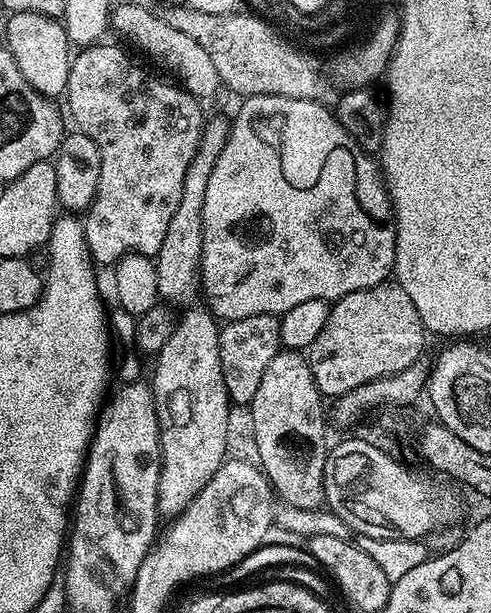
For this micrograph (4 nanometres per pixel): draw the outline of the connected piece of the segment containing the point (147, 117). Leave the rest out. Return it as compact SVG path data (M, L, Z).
M97 42L81 47L73 55L66 101L68 100L69 113L67 112L67 115L70 117L70 120L70 115L72 115L72 120L76 123L73 125L82 134L86 134L86 138L91 138L94 146L98 146L98 154L102 154L102 174L98 178L96 197L83 217L86 246L97 265L103 266L103 264L108 264L108 266L115 266L123 256L131 252L137 252L143 256L151 256L153 258L158 254L158 250L162 246L162 238L166 238L166 230L170 227L170 218L174 218L174 210L178 210L178 202L182 202L182 184L186 182L186 170L190 170L190 162L194 162L194 154L200 145L200 139L204 133L206 115L204 116L203 110L200 109L203 108L201 101L190 95L185 88L181 88L179 84L169 82L167 79L164 79L164 81L159 80L156 76L151 76L142 65L135 64L118 45L104 43Z

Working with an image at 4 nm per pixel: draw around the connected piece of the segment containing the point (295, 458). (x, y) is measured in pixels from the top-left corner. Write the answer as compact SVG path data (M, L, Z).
M282 350L274 358L274 362L270 362L270 366L266 366L266 374L262 374L262 382L258 385L258 394L254 394L250 405L250 411L252 411L252 436L256 439L256 452L260 455L258 464L264 475L267 476L269 484L272 485L273 493L275 493L283 503L289 504L290 506L298 506L302 510L314 512L323 509L326 504L324 501L324 471L328 465L328 453L330 451L328 432L324 429L324 420L326 424L326 400L325 397L321 396L318 386L314 382L314 376L310 370L307 359L305 359L299 351Z

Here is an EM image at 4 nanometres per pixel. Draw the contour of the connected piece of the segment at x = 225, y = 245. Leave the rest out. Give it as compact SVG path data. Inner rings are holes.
M250 96L243 101L240 113L236 121L231 121L226 138L226 146L222 146L222 154L214 162L214 170L210 174L210 183L206 186L206 203L202 206L202 258L200 259L200 282L202 285L202 300L209 312L216 317L217 321L227 322L238 318L250 318L254 314L270 314L280 316L286 310L294 310L301 302L311 300L326 300L335 302L342 299L346 294L354 294L354 290L366 290L370 286L378 286L385 283L394 272L394 254L396 253L396 218L392 214L392 200L388 196L388 185L384 183L382 169L369 153L365 152L362 146L351 134L340 125L337 113L331 107L324 107L323 104L314 100L303 100L302 98L286 98L280 96ZM248 243L256 244L256 248L264 256L244 256L248 252Z

